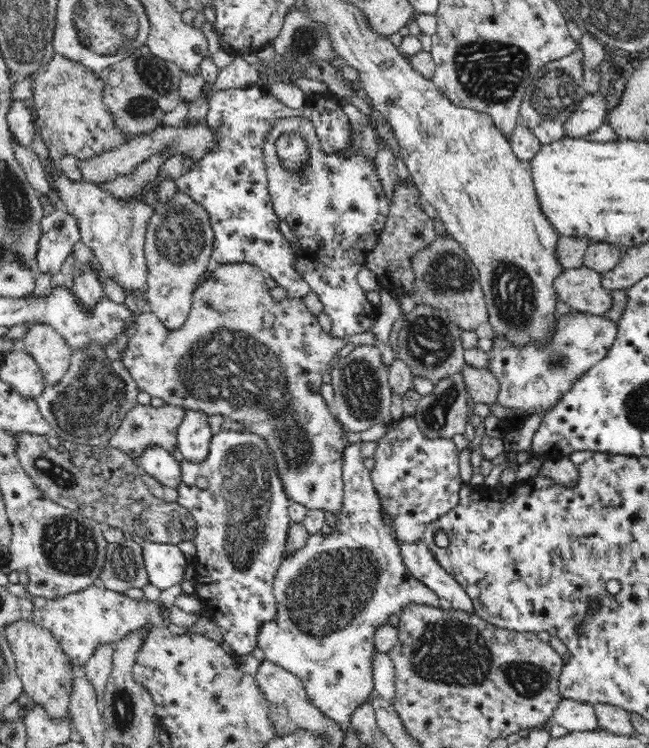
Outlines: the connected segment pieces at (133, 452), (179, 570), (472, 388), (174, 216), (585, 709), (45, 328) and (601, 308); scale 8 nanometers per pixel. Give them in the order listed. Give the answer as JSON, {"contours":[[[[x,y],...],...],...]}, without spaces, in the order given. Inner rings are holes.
{"contours":[[[[136,404],[133,406],[120,423],[116,434],[108,442],[108,446],[124,451],[130,458],[136,458],[142,454],[146,446],[161,446],[168,452],[177,446],[177,430],[184,418],[184,409],[171,404],[161,407]]],[[[136,538],[142,547],[142,561],[149,577],[149,584],[161,591],[182,583],[191,556],[187,556],[178,545],[152,542],[144,538]]],[[[465,365],[461,370],[469,396],[474,403],[496,404],[500,383],[490,369],[478,369]]],[[[179,190],[167,204],[157,202],[154,210],[145,232],[146,301],[168,331],[177,331],[187,321],[198,278],[213,265],[214,232],[206,209]]],[[[562,698],[554,710],[552,724],[564,726],[572,732],[599,731],[596,711],[590,703],[583,703]]],[[[36,323],[23,338],[25,350],[39,364],[45,385],[54,386],[68,370],[73,350],[66,339],[46,323]]],[[[586,266],[565,269],[554,281],[560,301],[581,313],[604,316],[611,309],[613,298],[601,283],[601,274]]]]}

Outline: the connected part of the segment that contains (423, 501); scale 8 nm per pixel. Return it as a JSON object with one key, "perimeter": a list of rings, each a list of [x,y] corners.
{"perimeter":[[[415,415],[402,417],[377,440],[374,456],[376,463],[374,470],[371,471],[371,477],[381,500],[381,508],[391,516],[395,536],[400,540],[421,540],[431,522],[441,516],[449,516],[450,510],[458,504],[459,490],[463,484],[458,471],[458,454],[458,447],[452,438],[426,438],[417,425]]]}

